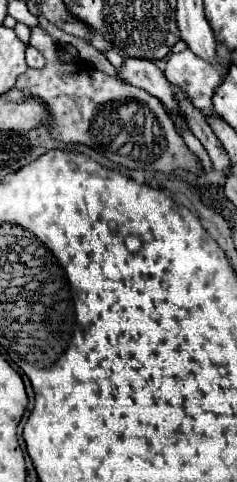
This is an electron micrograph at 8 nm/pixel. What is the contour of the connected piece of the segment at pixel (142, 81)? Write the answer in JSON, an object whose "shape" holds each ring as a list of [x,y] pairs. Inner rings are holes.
{"shape":[[[123,56],[123,68],[117,70],[119,76],[123,80],[127,80],[133,86],[139,86],[143,90],[147,90],[149,94],[153,94],[155,98],[159,98],[163,104],[167,104],[169,110],[179,112],[171,88],[167,84],[167,78],[163,76],[163,72],[157,68],[157,64],[153,60],[147,58],[131,58],[131,56]]]}

